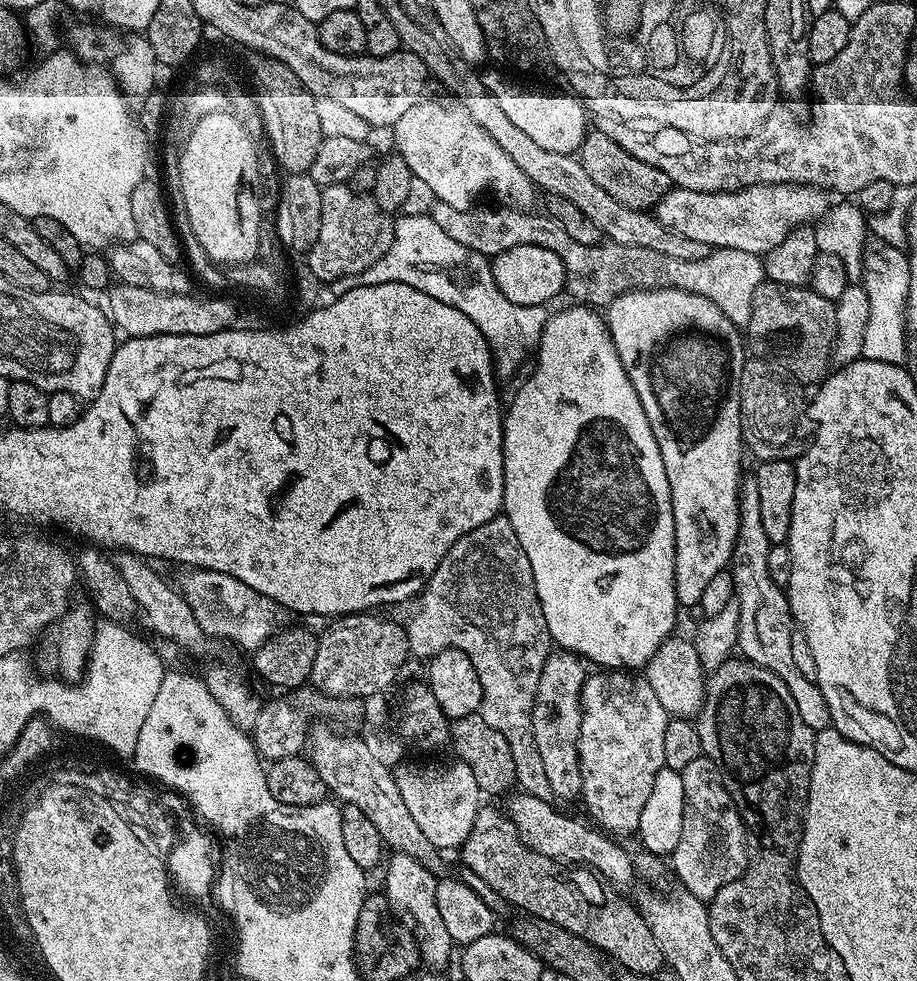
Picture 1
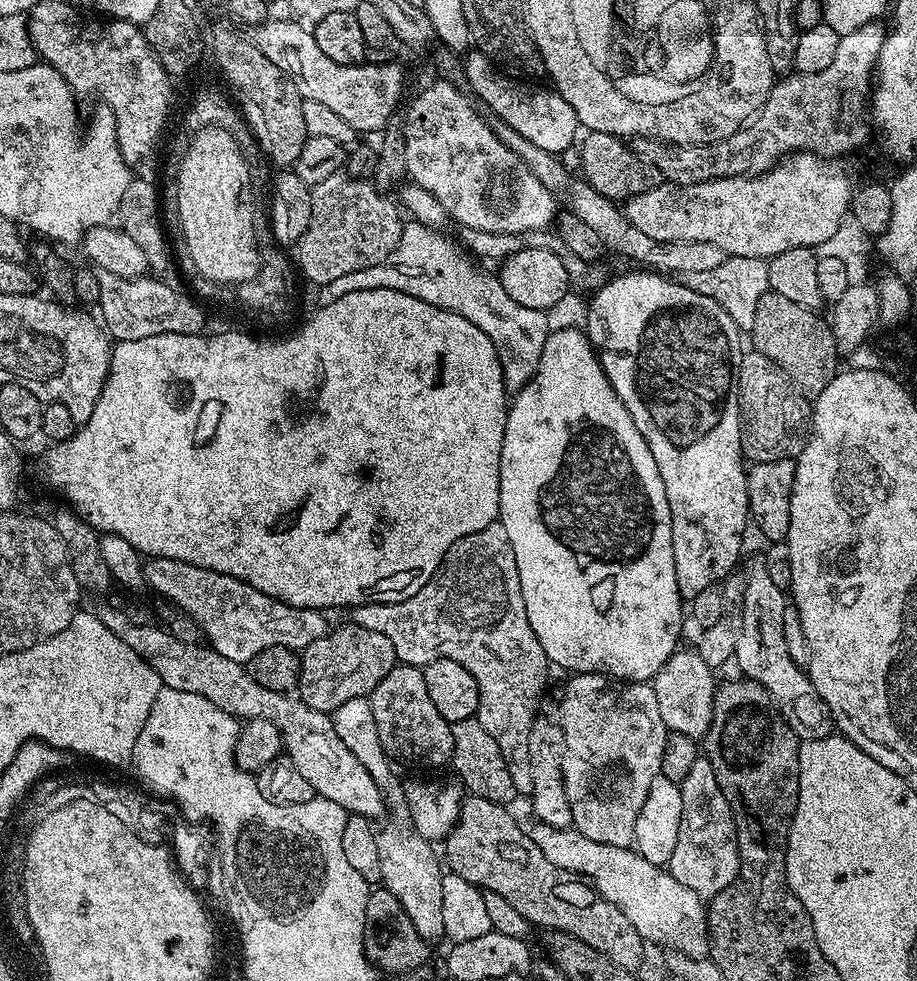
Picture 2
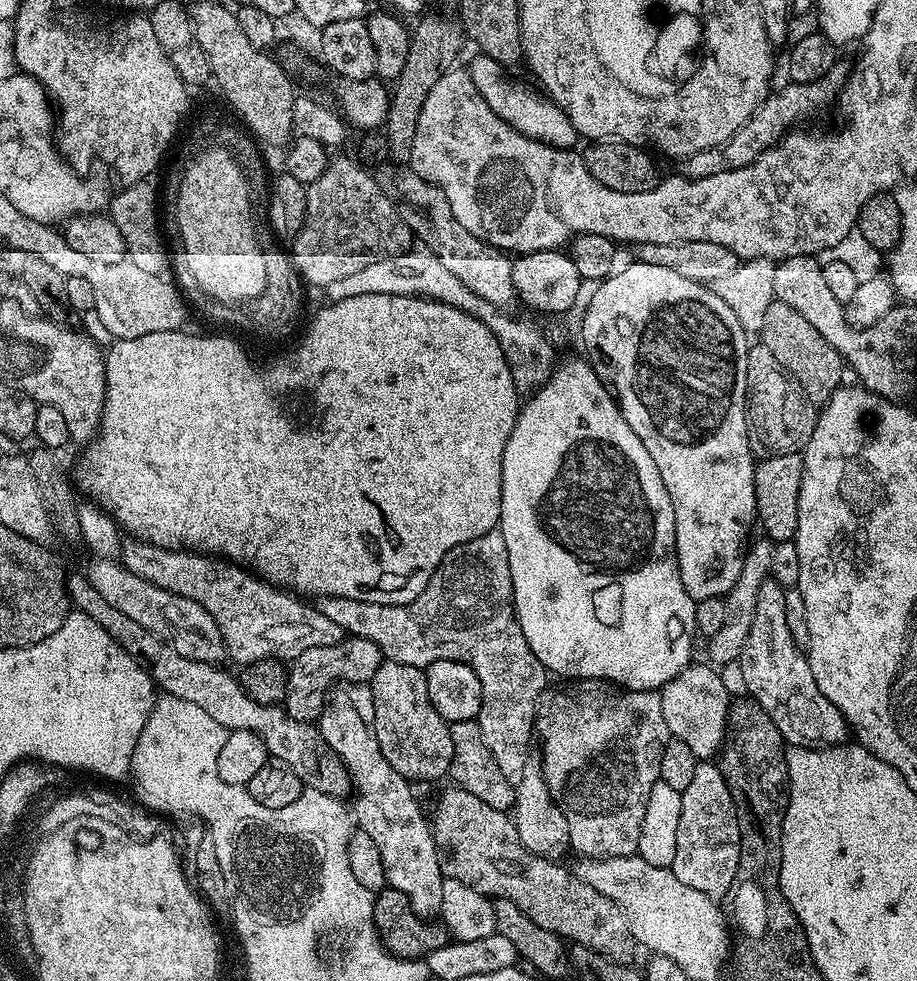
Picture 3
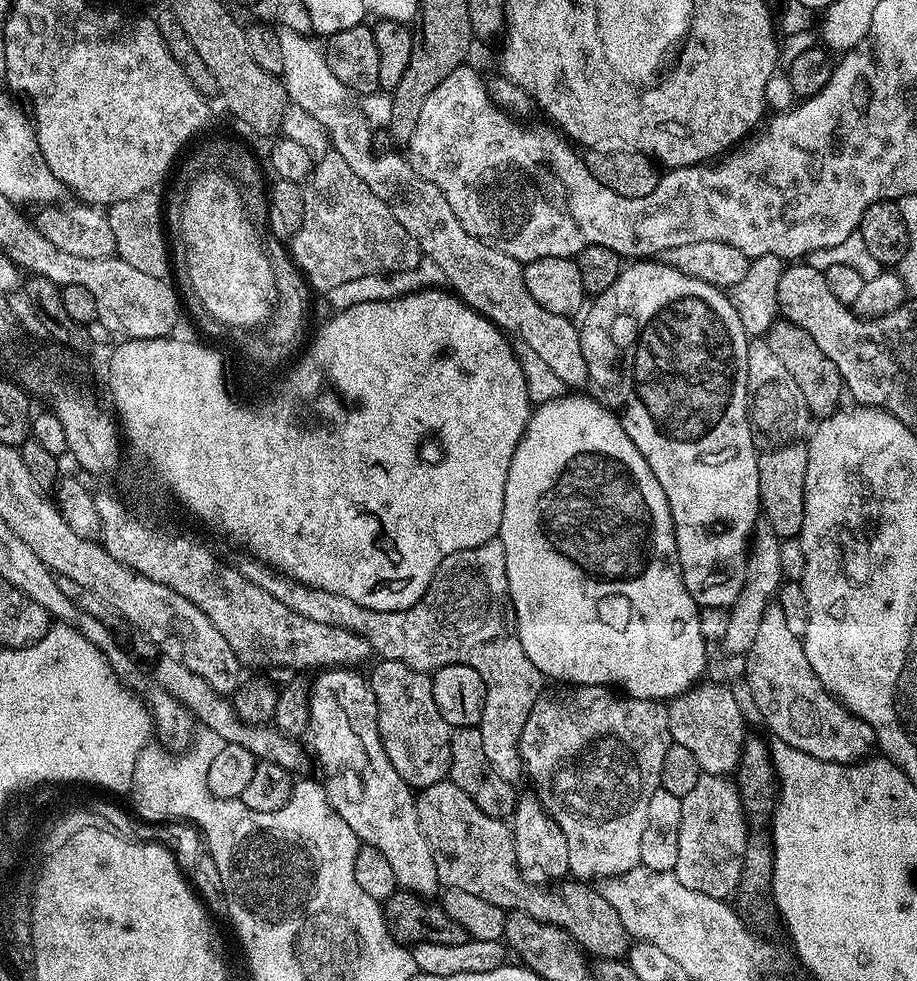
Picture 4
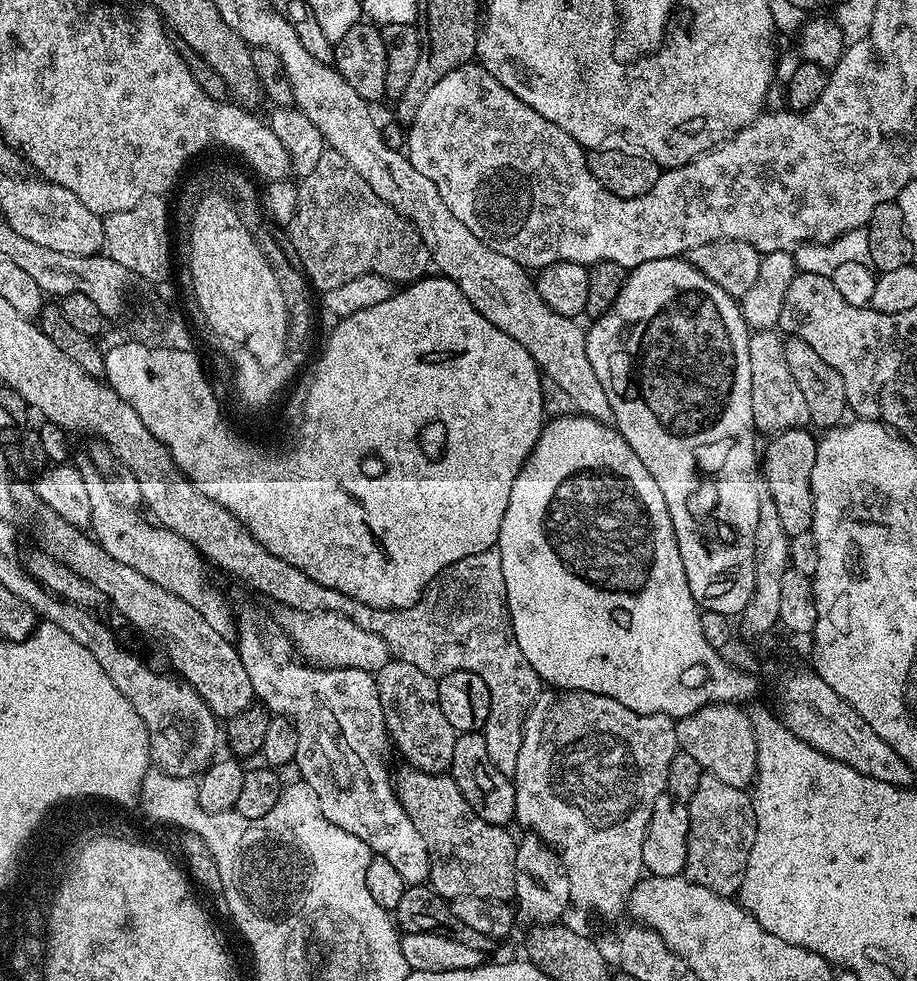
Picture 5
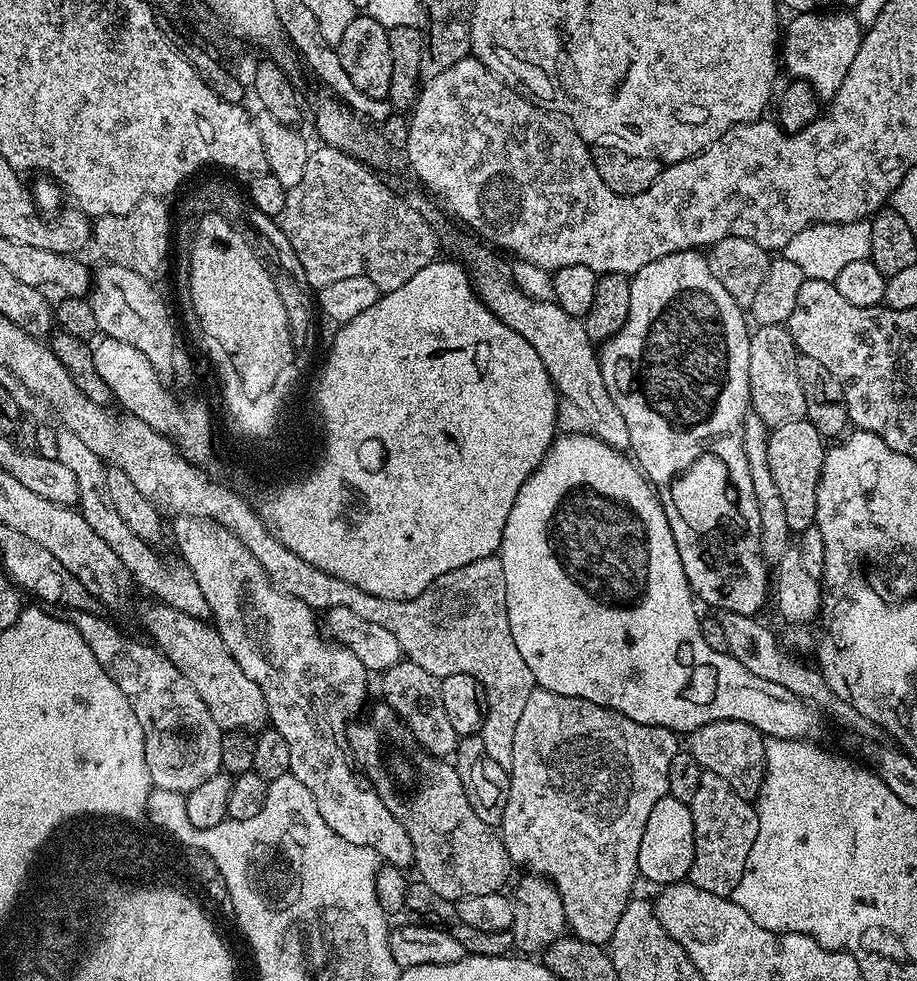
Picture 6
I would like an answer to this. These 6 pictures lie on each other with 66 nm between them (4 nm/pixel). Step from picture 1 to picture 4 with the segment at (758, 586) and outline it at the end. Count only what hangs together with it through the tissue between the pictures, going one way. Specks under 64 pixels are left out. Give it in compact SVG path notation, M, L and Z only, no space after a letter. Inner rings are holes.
M779 602L769 604L766 614L762 614L754 646L746 653L747 660L746 687L758 706L759 719L764 720L775 739L802 750L802 754L835 764L859 764L873 755L874 730L822 686L806 658L803 639L788 629Z

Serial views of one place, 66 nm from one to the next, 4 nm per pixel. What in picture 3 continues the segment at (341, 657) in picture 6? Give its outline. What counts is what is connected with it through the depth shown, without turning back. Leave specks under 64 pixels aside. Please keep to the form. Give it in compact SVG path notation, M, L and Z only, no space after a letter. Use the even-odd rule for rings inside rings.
M345 684L333 687L327 697L324 710L318 717L318 727L321 738L344 761L345 767L351 773L351 783L354 785L356 808L354 804L354 820L359 831L370 834L378 846L378 854L382 854L384 869L388 874L387 887L402 890L410 898L418 915L432 918L439 913L442 906L442 886L446 879L440 869L440 855L432 837L429 817L424 816L416 796L412 793L413 785L382 754L382 746L378 746L378 738L374 730L374 698L368 684Z

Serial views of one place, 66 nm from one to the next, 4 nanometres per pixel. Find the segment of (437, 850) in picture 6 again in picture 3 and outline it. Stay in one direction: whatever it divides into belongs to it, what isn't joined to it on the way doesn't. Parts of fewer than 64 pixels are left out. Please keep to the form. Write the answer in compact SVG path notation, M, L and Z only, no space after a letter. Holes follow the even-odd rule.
M448 786L436 804L436 813L431 813L430 827L440 855L440 869L447 879L466 882L466 886L489 898L511 900L538 926L567 938L572 944L581 944L598 954L606 954L619 964L632 964L635 961L638 945L630 934L630 926L620 912L620 907L610 898L598 894L594 886L579 880L571 870L563 868L560 862L535 856L529 848L525 848L520 843L513 817L508 812L499 812L494 810L494 806L486 806L486 802L474 798L474 794L465 788Z

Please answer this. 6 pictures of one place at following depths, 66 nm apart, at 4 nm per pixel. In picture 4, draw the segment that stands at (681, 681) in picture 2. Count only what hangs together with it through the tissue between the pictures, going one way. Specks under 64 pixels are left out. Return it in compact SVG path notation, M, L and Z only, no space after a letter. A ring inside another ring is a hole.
M708 683L697 684L689 692L683 692L682 695L677 696L667 705L668 725L670 726L672 743L686 746L686 750L690 750L690 754L694 754L694 759L698 761L701 773L727 777L729 774L735 773L736 769L740 767L740 755L746 739L746 733L744 733L746 721L744 712L740 709L740 703L736 701L735 691L731 687L728 689L724 684Z

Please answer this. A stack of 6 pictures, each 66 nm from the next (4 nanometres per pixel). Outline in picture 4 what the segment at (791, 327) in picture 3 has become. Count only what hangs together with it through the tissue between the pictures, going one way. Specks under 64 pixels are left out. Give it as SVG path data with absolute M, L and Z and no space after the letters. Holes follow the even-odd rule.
M777 318L772 323L772 329L768 331L766 339L770 350L774 350L782 366L786 366L786 370L790 370L790 375L794 377L794 382L798 382L798 390L802 390L803 396L806 397L810 414L817 421L835 414L841 407L840 395L843 397L846 392L844 379L838 374L838 366L834 366L834 362L830 362L830 358L826 358L822 350L818 350L814 338L810 338L810 334L802 330L802 326L794 326L794 322Z

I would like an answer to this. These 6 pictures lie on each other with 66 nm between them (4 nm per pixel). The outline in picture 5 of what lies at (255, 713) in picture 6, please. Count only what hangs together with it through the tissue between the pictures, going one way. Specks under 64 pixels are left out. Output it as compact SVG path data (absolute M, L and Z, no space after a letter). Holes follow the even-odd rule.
M44 510L40 516L40 544L58 562L70 566L74 574L86 578L93 584L141 632L156 644L164 647L167 659L184 669L187 678L206 706L218 718L231 718L242 714L254 704L254 693L250 686L250 674L242 666L242 658L236 653L236 645L229 637L218 634L190 602L182 602L178 594L162 590L158 582L150 582L131 566L110 558L106 550L96 543L87 531L67 524L58 514Z

